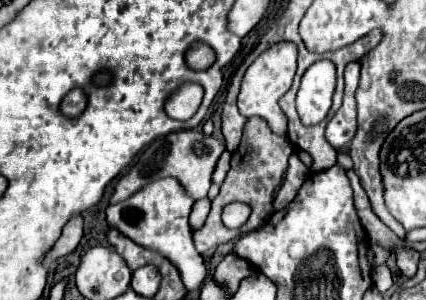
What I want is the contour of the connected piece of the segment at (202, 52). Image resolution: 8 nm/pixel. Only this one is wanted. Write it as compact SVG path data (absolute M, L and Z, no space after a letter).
M194 42L186 52L186 64L194 70L206 70L214 64L214 50L208 44Z

